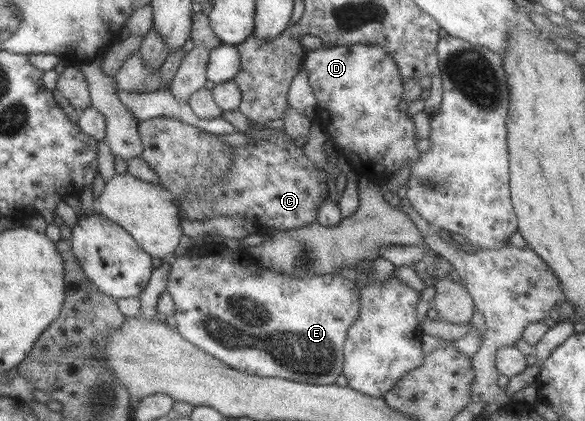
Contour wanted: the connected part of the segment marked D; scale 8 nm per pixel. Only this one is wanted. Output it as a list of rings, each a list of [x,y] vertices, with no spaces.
[[[351,44],[332,48],[320,47],[316,50],[305,51],[303,56],[304,59],[302,65],[305,71],[307,71],[307,81],[309,81],[309,86],[315,95],[318,107],[317,117],[315,120],[327,138],[332,142],[337,155],[341,155],[344,158],[344,160],[349,164],[350,169],[357,174],[359,178],[365,177],[374,183],[384,183],[388,180],[385,178],[385,175],[394,176],[395,172],[398,171],[402,165],[407,164],[410,166],[413,161],[417,161],[417,157],[419,157],[419,153],[421,152],[419,152],[415,147],[415,143],[419,139],[416,136],[416,128],[412,122],[412,118],[406,116],[405,113],[402,113],[401,110],[397,109],[397,104],[399,104],[403,98],[403,80],[399,75],[397,64],[395,64],[393,59],[391,59],[381,48],[373,47],[369,44]]]

